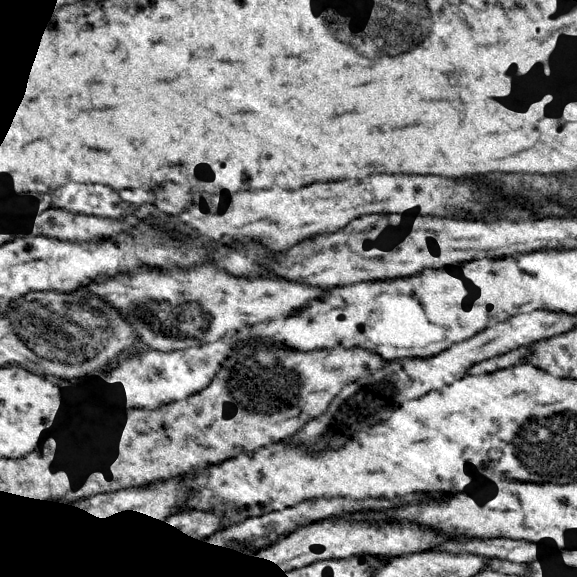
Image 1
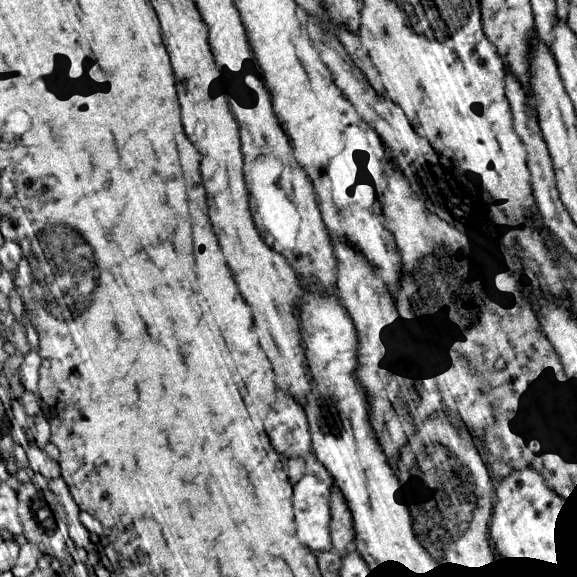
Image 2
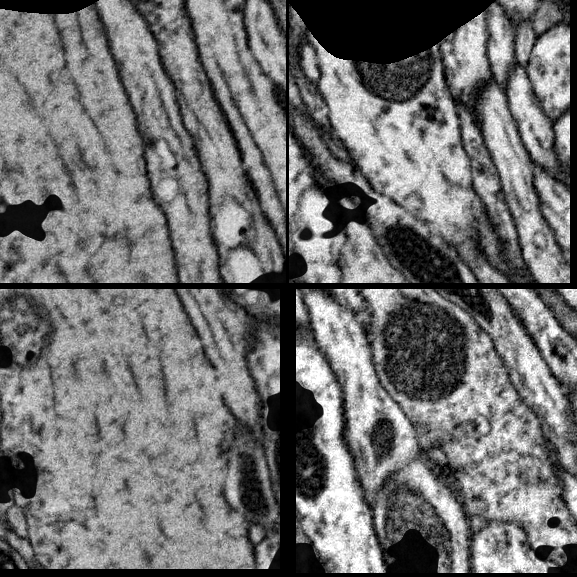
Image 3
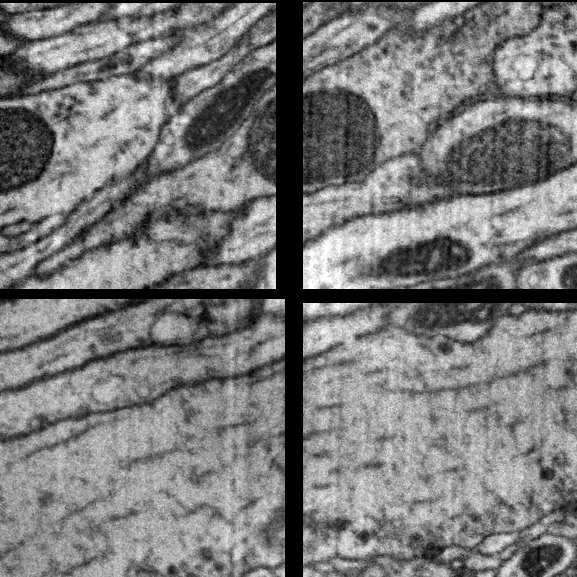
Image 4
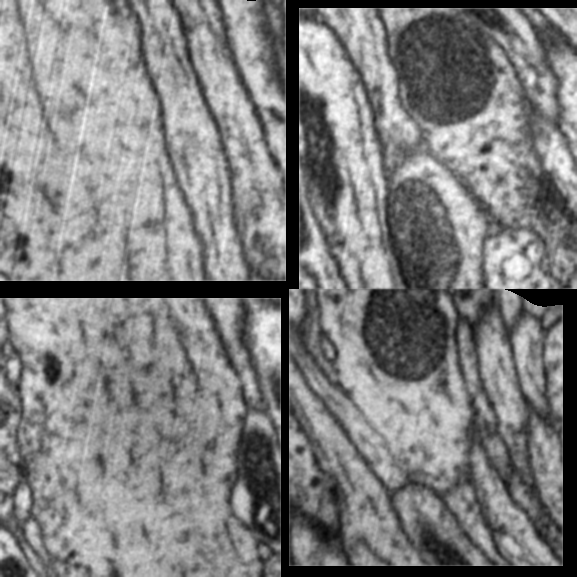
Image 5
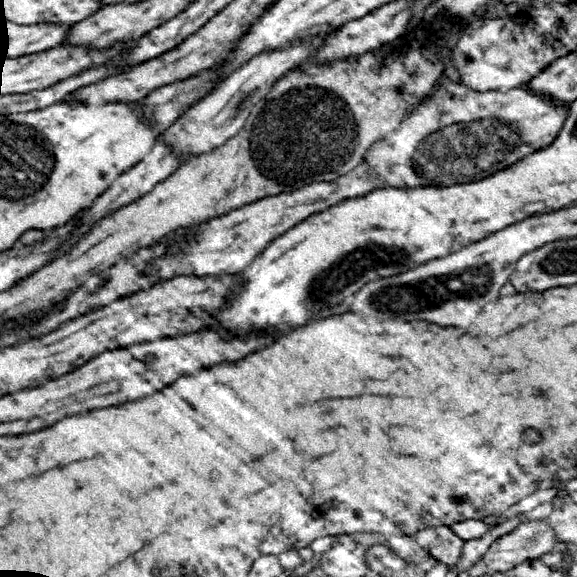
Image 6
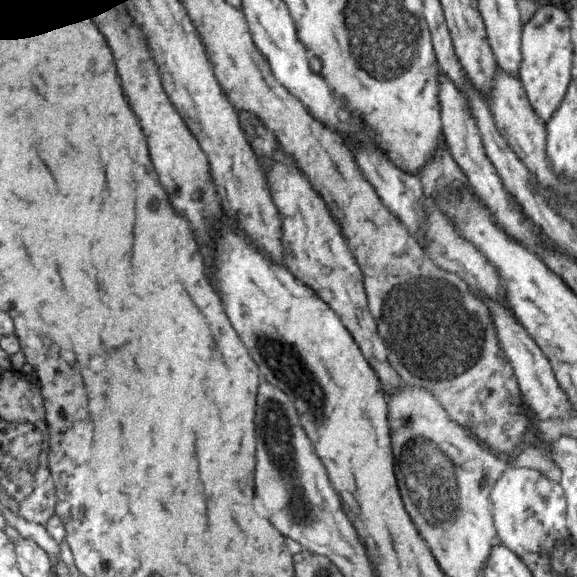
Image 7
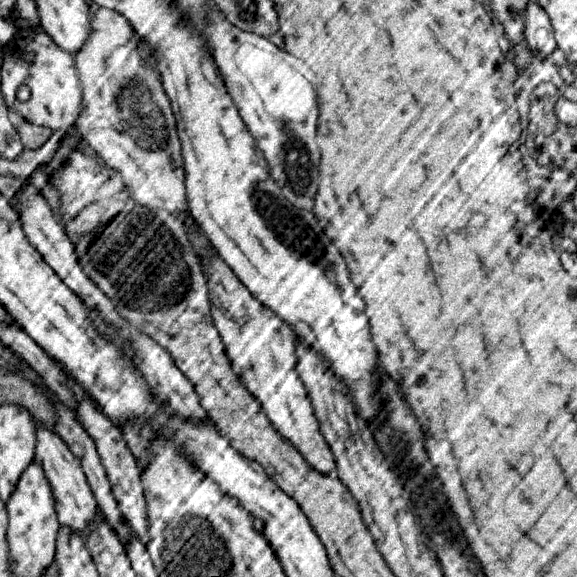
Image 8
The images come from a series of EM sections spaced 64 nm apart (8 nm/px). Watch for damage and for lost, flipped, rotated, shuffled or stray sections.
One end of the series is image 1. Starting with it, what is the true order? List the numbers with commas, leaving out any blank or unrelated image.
1, 2, 3, 4, 5, 6, 7, 8

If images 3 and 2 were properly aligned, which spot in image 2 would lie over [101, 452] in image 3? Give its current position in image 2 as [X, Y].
[139, 394]

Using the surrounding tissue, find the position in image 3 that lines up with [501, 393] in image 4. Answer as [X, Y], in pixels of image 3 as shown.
[169, 525]

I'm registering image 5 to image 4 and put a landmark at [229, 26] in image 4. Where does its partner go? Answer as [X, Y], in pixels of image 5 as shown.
[530, 556]

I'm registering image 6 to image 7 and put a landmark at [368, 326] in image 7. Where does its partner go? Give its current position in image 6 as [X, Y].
[295, 201]

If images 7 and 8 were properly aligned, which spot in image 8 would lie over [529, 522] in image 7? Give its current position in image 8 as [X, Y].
[39, 69]

